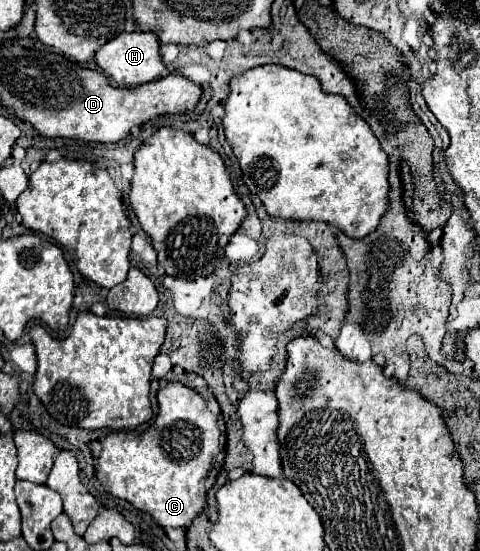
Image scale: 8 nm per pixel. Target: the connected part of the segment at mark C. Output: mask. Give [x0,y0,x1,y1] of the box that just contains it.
[97,382,221,528]

